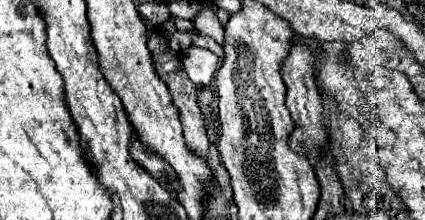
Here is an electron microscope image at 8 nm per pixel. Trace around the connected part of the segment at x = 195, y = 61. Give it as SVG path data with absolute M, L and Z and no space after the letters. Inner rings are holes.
M190 47L186 53L184 53L184 69L190 77L190 81L196 85L196 87L206 87L210 85L216 69L220 67L220 59L206 51L206 49L200 49L200 47Z

